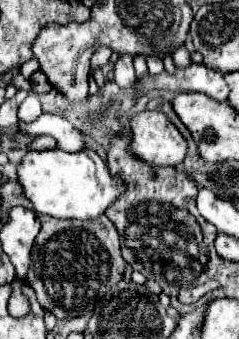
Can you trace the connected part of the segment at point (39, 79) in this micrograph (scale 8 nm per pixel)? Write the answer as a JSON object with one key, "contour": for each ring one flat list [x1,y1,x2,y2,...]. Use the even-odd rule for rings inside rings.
{"contour":[[40,70,30,76,30,86,32,86,32,92,34,94,42,94,42,92,48,92,50,90,50,82,48,82,46,74,42,74]]}

